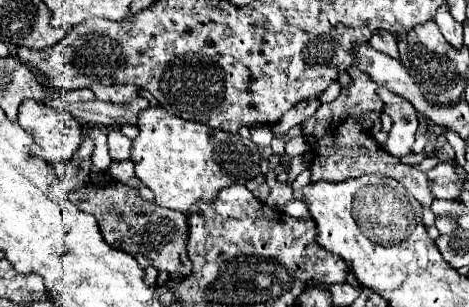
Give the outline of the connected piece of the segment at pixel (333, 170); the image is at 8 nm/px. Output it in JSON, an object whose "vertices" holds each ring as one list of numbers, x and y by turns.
{"vertices":[[358,68,348,70,348,74,352,76,354,84,348,88,342,88,340,96,332,104,328,104,328,108,332,112,330,122,318,122,316,118,310,118,308,122,304,122,304,138,312,148,312,182,320,182,320,180,342,182,352,176,380,172,382,176,390,176,390,178,402,182,402,186,408,192,412,192,412,196,422,206,430,206,434,196,428,190,428,176,418,168,410,168,410,166,402,164,400,158,386,154,372,140,372,136,366,130,362,130,362,126,358,124,358,114,368,112,368,110,378,110,378,112,382,110,382,100,376,94,376,88,378,88,376,82,372,82,370,76]]}

